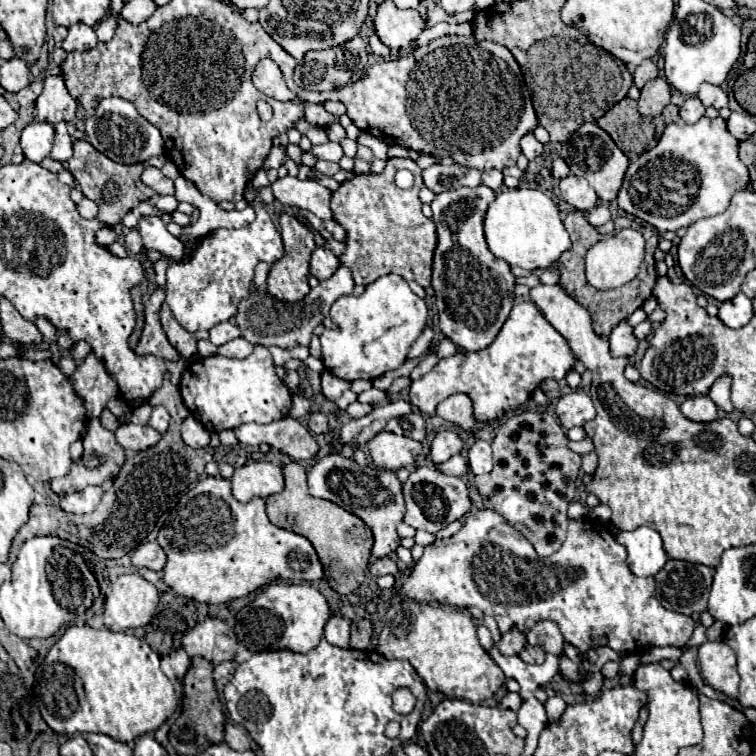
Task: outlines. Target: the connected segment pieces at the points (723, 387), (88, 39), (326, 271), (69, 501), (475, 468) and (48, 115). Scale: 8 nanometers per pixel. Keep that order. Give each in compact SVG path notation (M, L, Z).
M728 375L720 377L720 379L712 385L712 389L710 389L708 395L710 395L710 399L712 399L720 409L724 409L726 413L732 413L732 411L734 411L732 401L730 401L730 379L728 379Z
M76 23L68 29L68 37L62 41L64 51L90 51L98 43L96 33L92 27L84 23Z
M316 247L316 251L312 253L312 259L310 259L310 273L318 281L332 277L338 267L340 267L340 261L338 261L338 257L330 249Z
M90 485L90 487L86 487L80 493L62 497L60 507L64 511L68 511L68 513L92 513L98 507L98 503L100 503L102 493L104 491L102 491L100 485Z
M478 439L468 453L468 467L474 475L482 475L492 471L492 449L488 441Z
M50 75L44 79L44 91L36 99L34 115L38 121L52 125L60 121L72 121L76 117L76 101L70 97L62 77Z

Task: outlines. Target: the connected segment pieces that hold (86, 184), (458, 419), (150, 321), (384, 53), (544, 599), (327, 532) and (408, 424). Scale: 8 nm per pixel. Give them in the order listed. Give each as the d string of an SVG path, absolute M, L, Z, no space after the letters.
M76 139L74 141L74 155L68 161L68 169L74 175L74 179L78 181L82 193L100 207L98 219L102 223L106 223L108 227L114 227L116 223L122 221L122 217L132 207L136 207L140 201L146 201L154 195L154 191L140 181L142 171L146 167L162 167L164 163L166 163L164 157L156 157L156 159L148 159L148 163L138 163L138 165L128 167L128 165L122 165L122 163L114 163L106 155L100 155L100 151L96 151L88 141Z
M454 393L438 405L438 415L448 423L458 425L464 431L472 431L478 421L472 411L472 399L466 393Z
M158 287L148 303L144 305L144 313L146 313L146 325L144 325L144 331L142 331L142 337L140 337L140 343L138 347L134 349L138 355L144 355L144 353L150 353L150 355L156 355L156 357L162 357L162 359L168 359L168 361L178 361L180 355L178 351L170 345L166 333L162 331L162 325L160 325L160 305L164 303L166 299L166 291L162 287Z
M372 33L370 35L370 39L368 39L368 43L370 43L370 49L372 49L372 53L374 55L378 55L378 57L382 57L382 59L386 59L388 55L390 55L390 49Z
M480 509L478 513L468 513L462 529L456 535L442 541L434 541L432 545L424 547L424 555L414 563L410 575L396 589L396 593L412 601L452 605L458 609L478 607L484 611L484 615L492 615L498 621L500 633L506 633L512 627L520 627L520 631L528 633L528 629L532 629L538 621L550 619L558 623L564 639L582 653L604 645L616 651L626 651L636 655L652 645L654 647L672 645L682 649L692 637L692 631L696 627L692 617L668 611L658 603L658 599L654 597L656 593L654 579L632 575L632 571L628 571L626 565L624 547L620 547L620 543L612 539L612 533L604 523L594 519L570 521L568 537L560 547L560 551L550 555L548 559L540 559L532 543L528 543L524 535L520 535L494 511Z
M290 461L288 465L284 465L282 473L284 473L286 487L280 493L270 495L266 499L268 519L276 527L298 533L314 545L314 549L324 565L326 581L330 583L330 587L334 591L338 591L338 593L356 591L368 569L368 559L370 559L370 551L372 551L372 543L374 543L372 531L366 527L366 523L360 517L344 511L342 507L338 507L330 501L324 501L324 499L314 499L308 493L306 471L300 463Z
M416 409L412 413L408 413L408 415L390 419L384 429L392 431L392 433L398 433L398 435L412 437L416 441L424 441L424 437L426 437L426 421L424 421L422 413L416 411Z

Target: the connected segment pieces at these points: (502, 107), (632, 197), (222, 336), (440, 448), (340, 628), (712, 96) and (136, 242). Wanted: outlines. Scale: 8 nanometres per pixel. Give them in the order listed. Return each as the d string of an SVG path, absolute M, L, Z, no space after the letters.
M440 37L430 41L426 47L416 47L408 57L372 65L362 79L334 89L334 93L326 93L326 97L342 101L356 127L372 133L388 145L402 145L418 153L434 155L436 159L450 157L454 163L476 167L480 171L502 171L504 167L516 165L520 155L520 139L538 125L530 93L524 85L522 71L514 61L514 55L502 45L478 41L476 37Z
M702 117L694 125L686 125L682 121L666 125L666 131L660 137L658 145L646 151L644 155L640 155L638 161L630 163L616 201L626 213L642 221L648 221L660 233L666 233L666 231L676 231L680 227L688 227L698 219L718 215L728 207L732 195L744 189L748 183L750 183L748 169L738 159L738 141L728 133L726 121L720 117L716 119Z
M230 321L218 323L216 327L210 329L210 341L212 341L214 345L224 345L226 341L232 341L232 339L236 339L236 337L240 337L240 331L238 331L238 327L236 327L234 323L230 323Z
M454 431L438 433L430 445L430 455L436 465L448 461L452 455L456 455L460 451L462 451L462 439Z
M332 615L324 627L324 639L338 647L348 647L350 639L350 623L344 617Z
M704 83L704 85L700 87L698 97L700 97L700 101L702 101L706 107L714 107L714 109L728 107L728 95L726 95L718 85Z
M132 229L124 239L126 239L126 249L128 249L132 255L142 253L142 239L140 239L140 233L138 233L136 229Z

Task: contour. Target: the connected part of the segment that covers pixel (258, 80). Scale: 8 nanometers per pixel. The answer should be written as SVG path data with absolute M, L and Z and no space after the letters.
M264 59L256 65L256 71L252 75L254 85L268 97L278 99L278 101L300 101L296 97L296 93L292 93L286 83L284 77L280 75L280 69L276 67L276 63L272 63L272 59Z

